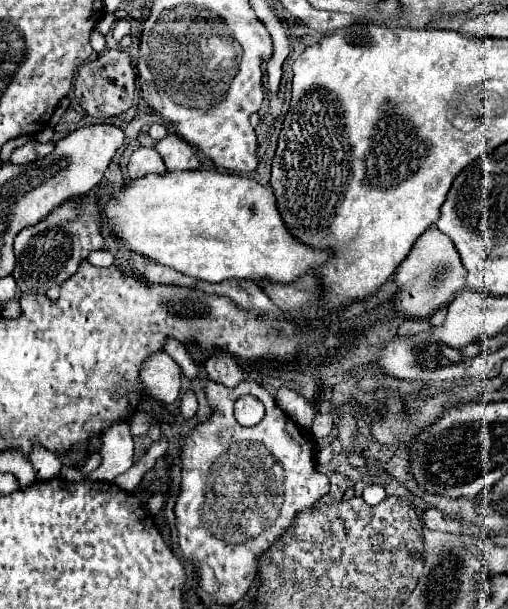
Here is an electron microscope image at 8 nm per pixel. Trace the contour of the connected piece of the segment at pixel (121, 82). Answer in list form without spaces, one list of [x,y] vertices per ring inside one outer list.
[[[106,50],[98,58],[86,62],[78,70],[78,76],[74,82],[74,96],[88,116],[106,118],[106,116],[118,116],[126,112],[132,106],[136,96],[136,70],[132,66],[128,52]]]

